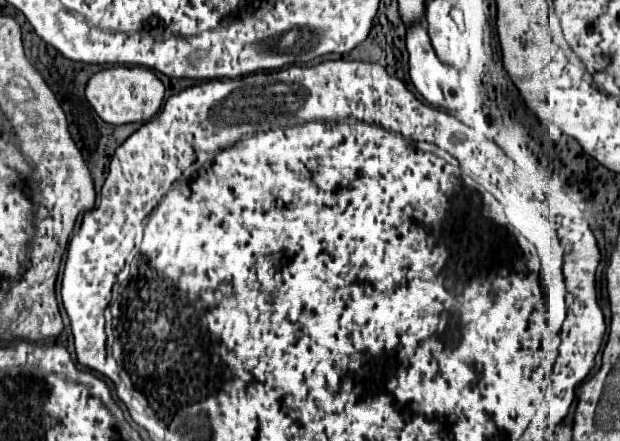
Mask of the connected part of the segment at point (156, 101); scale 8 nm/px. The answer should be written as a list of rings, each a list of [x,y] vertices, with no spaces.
[[[111,66],[111,68],[105,68],[89,78],[85,96],[101,120],[119,126],[119,124],[129,124],[129,122],[151,120],[163,104],[165,86],[149,68]]]

